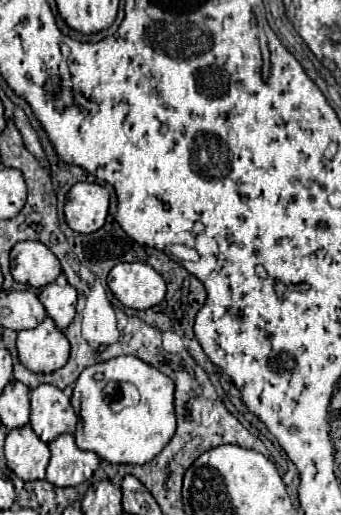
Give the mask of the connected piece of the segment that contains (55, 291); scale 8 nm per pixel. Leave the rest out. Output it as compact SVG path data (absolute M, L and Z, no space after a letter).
M57 282L47 284L39 290L39 300L47 310L47 316L55 320L59 330L65 330L69 322L75 318L75 306L77 306L77 290L71 284L59 286Z

